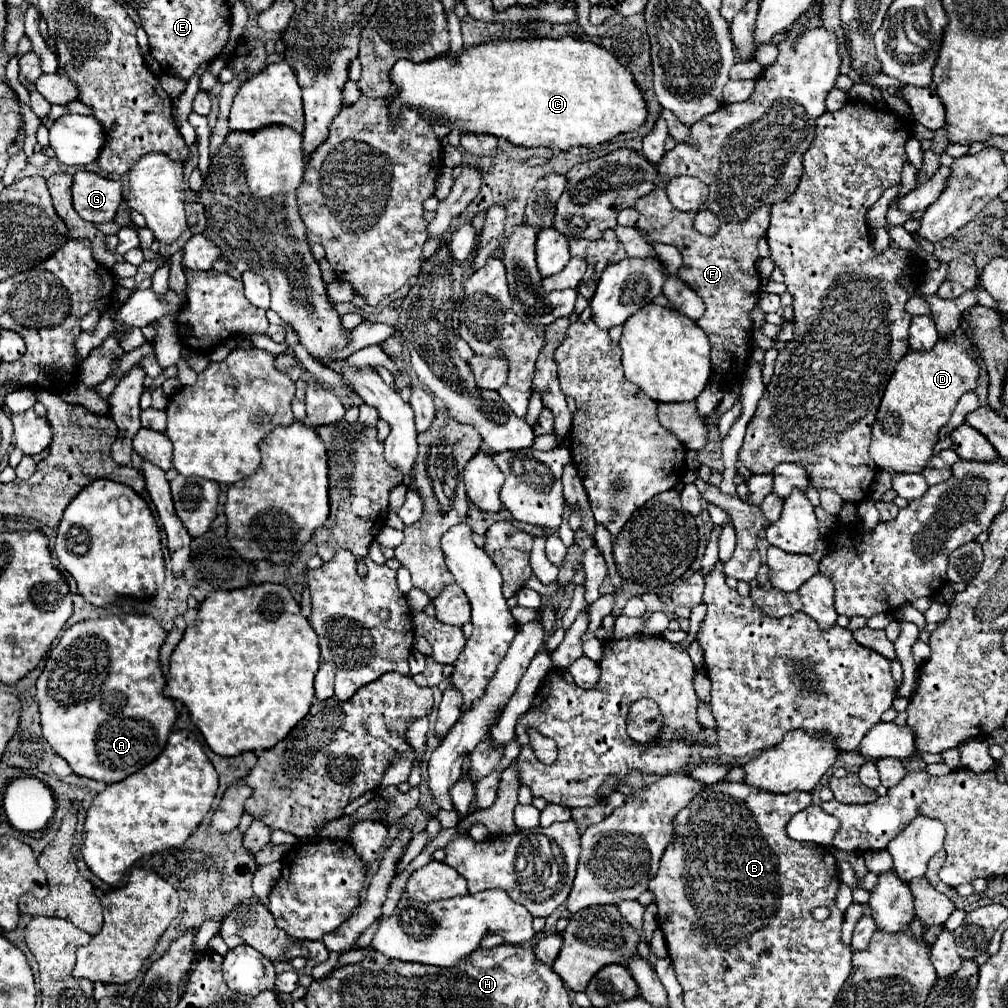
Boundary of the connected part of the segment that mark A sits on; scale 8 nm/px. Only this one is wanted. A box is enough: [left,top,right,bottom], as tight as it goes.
[37,614,177,784]

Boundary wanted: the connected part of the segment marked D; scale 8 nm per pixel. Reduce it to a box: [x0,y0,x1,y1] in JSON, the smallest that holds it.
[869,336,979,472]

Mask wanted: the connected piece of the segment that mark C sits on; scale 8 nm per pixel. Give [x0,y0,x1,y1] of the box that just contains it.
[389,36,647,150]

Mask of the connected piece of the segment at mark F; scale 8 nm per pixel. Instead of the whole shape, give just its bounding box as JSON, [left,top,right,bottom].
[635,28,841,380]

